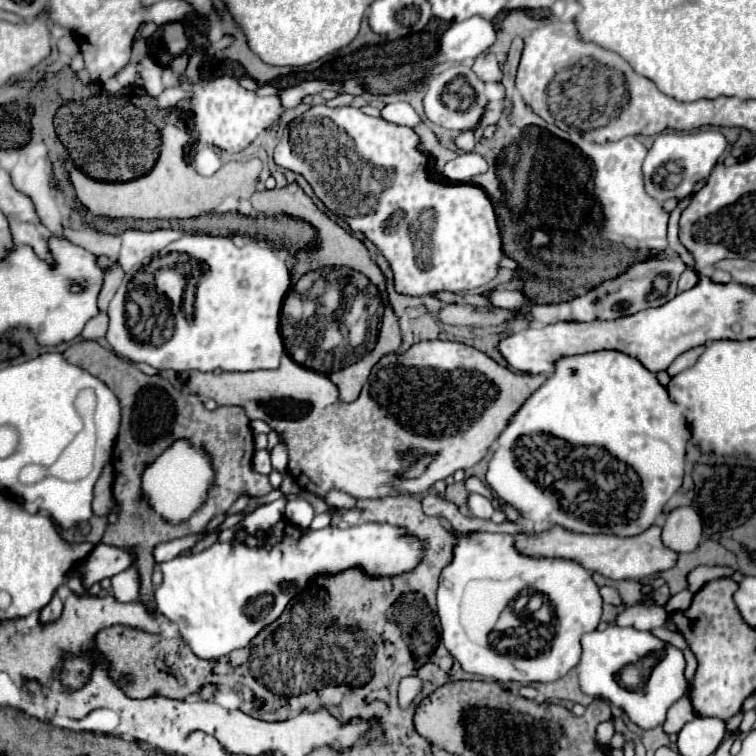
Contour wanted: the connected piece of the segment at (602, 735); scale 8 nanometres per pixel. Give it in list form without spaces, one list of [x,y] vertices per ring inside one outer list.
[[[603,722],[597,726],[597,732],[595,732],[595,738],[597,738],[597,746],[601,750],[609,750],[609,744],[611,744],[611,738],[615,734],[615,728],[613,728],[613,722]]]

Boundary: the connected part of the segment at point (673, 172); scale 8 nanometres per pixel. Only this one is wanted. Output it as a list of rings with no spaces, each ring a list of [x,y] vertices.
[[[719,130],[661,132],[643,162],[643,180],[647,194],[657,202],[665,202],[669,198],[685,198],[687,194],[691,194],[699,180],[711,174],[711,168],[719,162],[725,148],[727,140]]]

